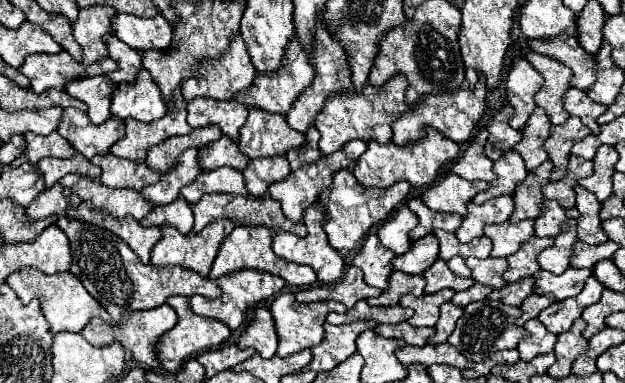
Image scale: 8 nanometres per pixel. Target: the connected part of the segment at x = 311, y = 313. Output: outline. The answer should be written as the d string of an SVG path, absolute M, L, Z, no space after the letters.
M284 292L280 296L276 296L276 300L270 306L270 314L274 318L274 326L276 326L276 334L278 334L278 356L290 356L292 352L300 352L304 348L312 348L316 344L322 342L324 338L324 320L330 312L346 312L346 306L334 300L326 300L326 302L312 302L312 304L300 304L296 302L292 292Z

